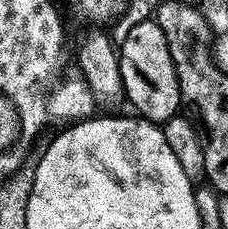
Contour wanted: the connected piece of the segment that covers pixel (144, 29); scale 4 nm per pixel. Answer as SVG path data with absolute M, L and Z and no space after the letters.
M155 20L135 24L126 38L118 45L120 71L124 85L124 98L133 106L139 117L163 124L181 113L178 76L175 75L174 60L167 47L166 36Z

